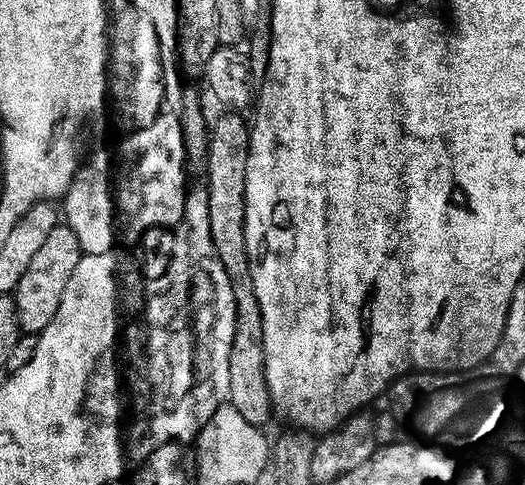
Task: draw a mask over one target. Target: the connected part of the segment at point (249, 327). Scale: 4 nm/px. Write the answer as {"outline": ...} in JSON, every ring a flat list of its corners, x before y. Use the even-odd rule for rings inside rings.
{"outline":[[230,109,208,127,210,140,206,149,204,168,206,180,204,186,208,193,208,225,212,228,212,245,216,245,216,253,220,257,220,265,224,265,224,273,228,273,228,281,232,281,232,297,236,297,236,327,232,333,232,347,228,353,230,371,230,394,228,402,243,415,254,427,265,428,266,422,272,419,270,394,264,377,264,361,266,351,262,342,264,323,260,317,260,301,256,301,256,289,252,289,252,269,248,261,248,245,244,245,244,173,248,165,248,149,250,148,250,123,242,120,239,112]]}

